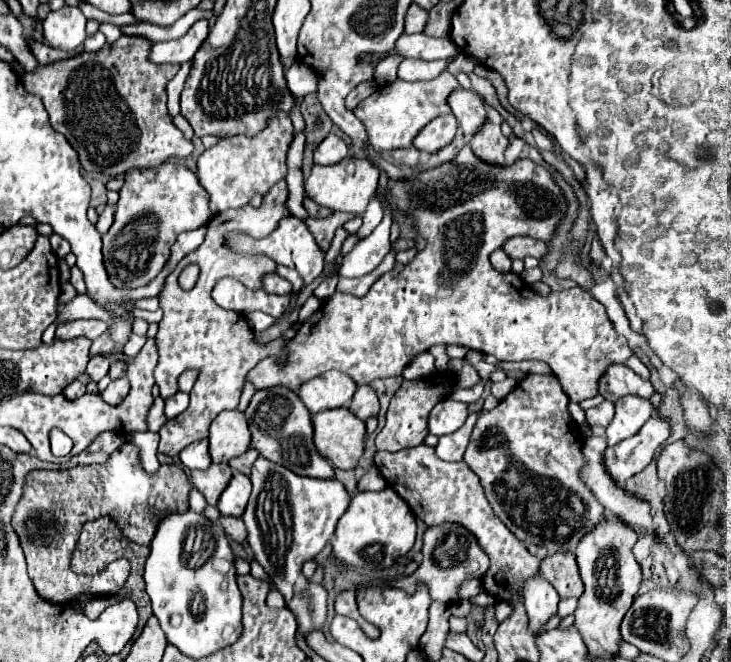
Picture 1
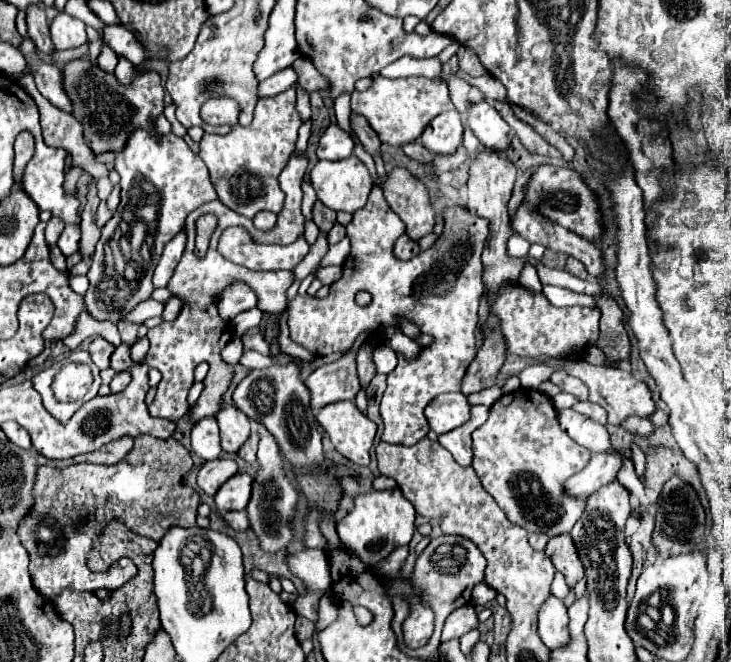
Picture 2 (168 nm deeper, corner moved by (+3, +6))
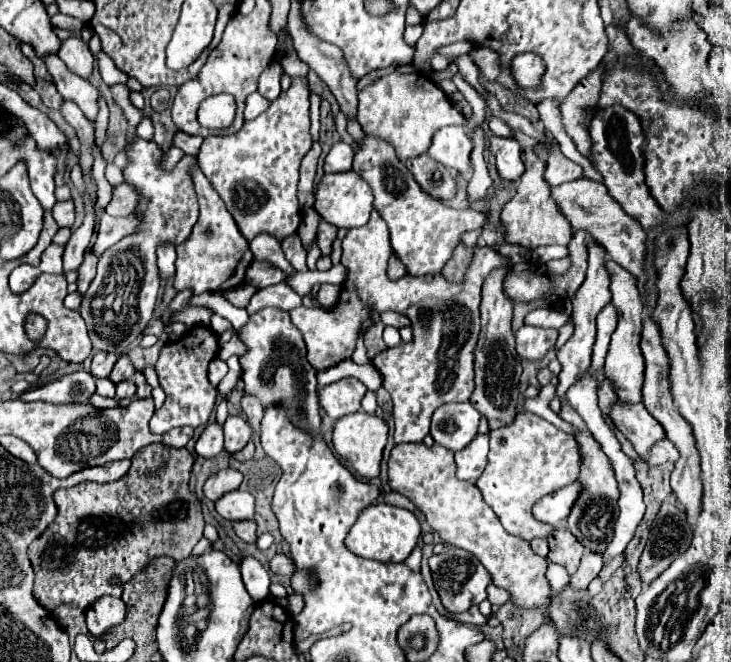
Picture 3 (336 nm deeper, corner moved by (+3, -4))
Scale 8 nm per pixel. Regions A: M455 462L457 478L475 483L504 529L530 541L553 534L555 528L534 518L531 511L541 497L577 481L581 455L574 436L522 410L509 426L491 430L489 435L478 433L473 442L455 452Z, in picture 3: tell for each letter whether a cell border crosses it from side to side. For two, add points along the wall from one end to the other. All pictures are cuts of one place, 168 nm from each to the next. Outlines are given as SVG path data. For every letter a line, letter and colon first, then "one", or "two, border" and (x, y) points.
A: two, border (489, 435), (486, 465), (475, 482)

